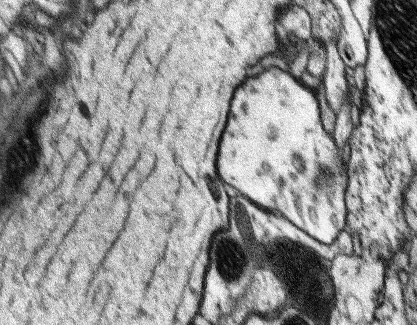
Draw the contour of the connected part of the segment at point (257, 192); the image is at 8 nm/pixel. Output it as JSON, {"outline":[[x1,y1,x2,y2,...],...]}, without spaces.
{"outline":[[271,66,268,70,264,70,263,73,249,77,247,83,242,84,243,87,239,87,239,93,235,93,235,101,233,101,233,107,231,107,231,121,227,125,227,133,223,135,223,141,221,141,221,151,219,151,219,173,223,177,223,181,227,181,229,185,237,187,245,197,249,197,253,203,265,207,265,209,277,209,282,215,289,221,292,221,297,227,306,231,309,235,315,237,319,241,331,245,338,239,339,234,342,231,348,229,348,205,346,204,346,191,348,188,348,171,345,171,341,165,341,159,339,159,339,147,336,144,333,134,325,128,324,123,321,123,321,110,322,106,320,101,317,101,317,94,313,93,309,87,305,87,303,83,299,83,290,72,283,71,279,67]]}

